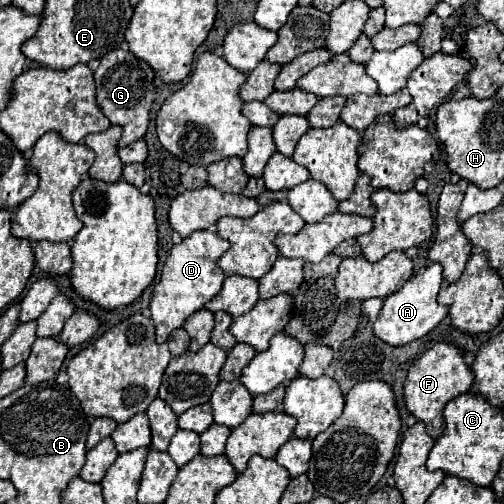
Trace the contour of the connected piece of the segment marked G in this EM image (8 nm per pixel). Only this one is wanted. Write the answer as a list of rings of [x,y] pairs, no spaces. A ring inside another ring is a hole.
[[[118,48],[114,52],[108,52],[100,66],[94,72],[96,82],[96,102],[100,104],[100,110],[108,116],[112,126],[122,126],[122,136],[118,140],[118,146],[130,146],[132,142],[140,140],[148,128],[150,120],[150,106],[156,96],[156,78],[154,70],[150,66],[134,60],[128,50]]]

